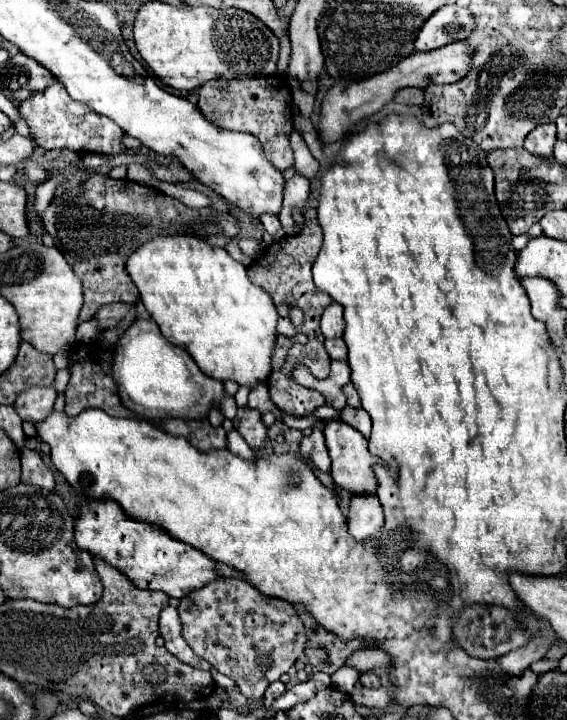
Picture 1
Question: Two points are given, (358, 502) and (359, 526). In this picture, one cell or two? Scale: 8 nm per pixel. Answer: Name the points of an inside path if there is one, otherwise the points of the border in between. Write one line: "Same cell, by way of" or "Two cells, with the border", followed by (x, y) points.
Same cell, by way of (363, 514)

